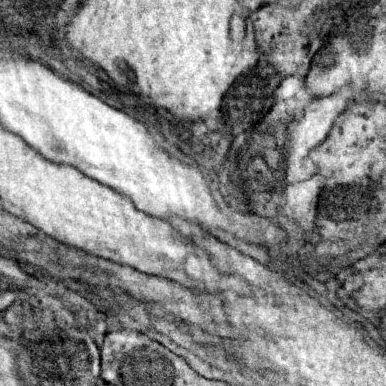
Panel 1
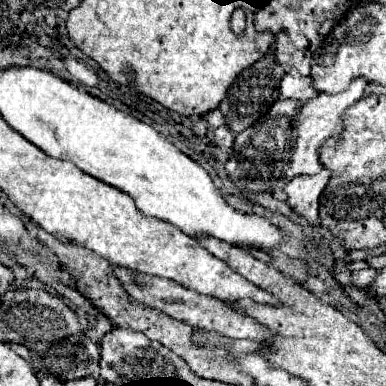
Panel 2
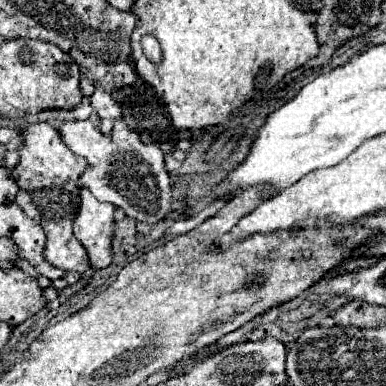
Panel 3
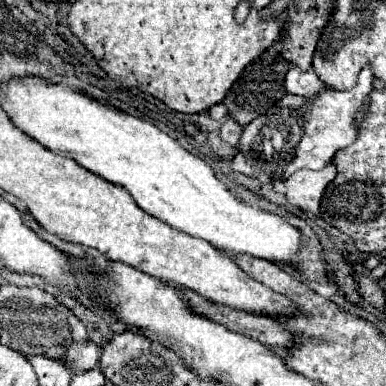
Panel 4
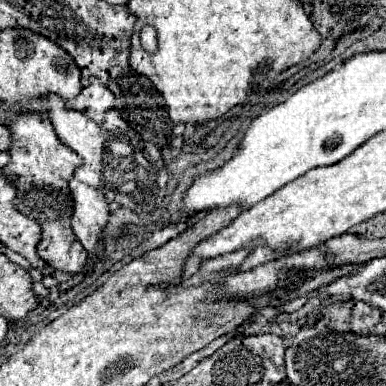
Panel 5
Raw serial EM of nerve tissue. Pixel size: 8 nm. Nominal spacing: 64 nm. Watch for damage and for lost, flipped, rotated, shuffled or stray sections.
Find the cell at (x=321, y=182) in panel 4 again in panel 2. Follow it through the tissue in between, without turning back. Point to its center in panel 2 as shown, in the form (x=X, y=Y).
(x=303, y=192)

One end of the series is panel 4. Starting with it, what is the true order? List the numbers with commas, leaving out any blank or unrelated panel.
4, 2, 1, 5, 3

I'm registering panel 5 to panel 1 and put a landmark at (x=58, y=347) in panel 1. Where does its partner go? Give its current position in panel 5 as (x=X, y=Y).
(x=327, y=347)

